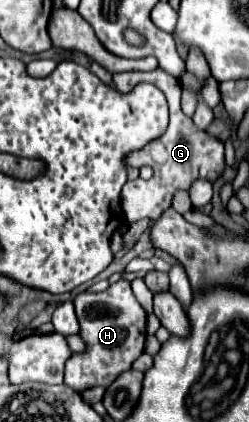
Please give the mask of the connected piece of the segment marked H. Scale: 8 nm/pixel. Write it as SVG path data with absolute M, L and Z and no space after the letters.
M127 279L113 283L111 291L81 293L73 303L81 325L81 337L87 343L87 351L81 355L71 355L71 359L67 359L65 385L75 389L77 393L97 385L109 387L121 373L129 371L133 361L143 353L147 313L135 299Z

